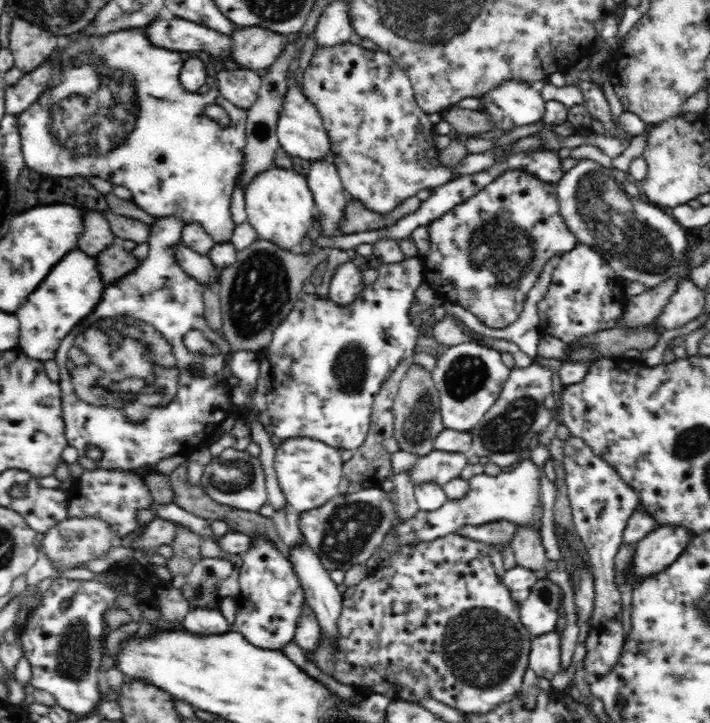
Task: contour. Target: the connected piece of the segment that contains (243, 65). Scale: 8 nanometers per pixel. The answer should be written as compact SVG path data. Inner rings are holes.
M262 26L240 27L232 34L240 69L265 72L278 58L286 36Z

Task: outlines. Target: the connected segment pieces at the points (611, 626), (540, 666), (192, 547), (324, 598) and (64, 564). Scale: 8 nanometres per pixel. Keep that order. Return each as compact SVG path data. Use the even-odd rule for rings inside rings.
M570 435L563 441L563 467L573 522L588 552L594 581L594 612L589 619L592 629L585 640L584 668L591 676L599 679L617 666L623 652L622 598L614 580L617 574L614 558L622 546L627 520L638 510L637 504L640 502L638 493L585 440Z
M556 630L532 638L529 657L529 668L539 678L552 680L557 672L561 672L560 634Z
M176 526L176 536L171 541L174 541L174 556L168 562L168 570L172 574L187 575L193 566L202 560L200 546L202 546L203 540L200 540L200 536L192 534L184 526L180 530L180 534L177 534Z
M302 539L297 545L289 548L289 561L300 583L302 583L306 602L311 606L322 633L328 635L331 644L336 646L337 638L340 636L340 634L337 634L338 620L340 620L344 600L343 594L338 592L338 584L335 584L332 579L330 579L330 571L324 568L324 565L320 563L318 557L316 554L313 554L312 549L310 549L305 539Z
M84 516L84 518L66 518L58 524L54 524L44 533L43 548L45 554L51 560L56 570L71 569L82 566L85 562L92 560L108 552L113 546L118 545L118 540L111 530L111 526L101 518Z

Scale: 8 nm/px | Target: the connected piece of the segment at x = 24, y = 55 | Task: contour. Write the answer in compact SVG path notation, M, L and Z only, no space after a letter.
M20 16L12 21L9 31L9 49L14 66L23 74L46 62L50 52L58 46L58 33L51 28L38 27Z

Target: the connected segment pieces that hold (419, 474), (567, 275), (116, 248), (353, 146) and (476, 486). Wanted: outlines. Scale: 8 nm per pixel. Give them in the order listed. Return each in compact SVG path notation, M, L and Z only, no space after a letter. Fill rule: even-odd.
M433 450L420 456L410 469L414 486L424 481L434 481L436 485L445 485L449 480L460 477L464 466L468 465L467 453Z
M578 243L576 247L560 257L552 282L537 304L541 333L550 334L565 342L567 346L576 345L602 329L617 326L628 296L624 293L625 280L592 247Z
M120 241L110 244L108 248L104 248L94 258L99 276L102 277L102 282L107 285L134 270L141 261L136 259L131 252L127 252L121 246Z
M347 43L316 47L309 66L303 74L302 92L317 108L333 148L333 166L338 170L346 192L352 192L355 200L374 212L392 212L406 198L416 196L420 190L443 186L465 175L472 175L492 169L499 162L497 150L486 150L480 154L466 154L455 169L442 168L434 150L435 125L418 107L411 80L387 52L366 50L363 46Z
M524 456L512 471L496 476L481 473L468 479L468 494L460 500L448 498L446 504L433 511L418 511L411 519L402 519L395 526L395 536L404 545L428 542L455 533L466 524L486 524L494 520L508 520L516 525L532 525L540 530L542 505L540 503L540 471Z

